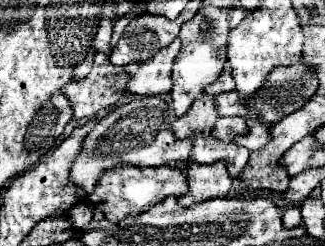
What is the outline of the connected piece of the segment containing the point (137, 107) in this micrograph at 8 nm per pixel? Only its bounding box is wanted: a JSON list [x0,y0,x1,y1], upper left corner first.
[71,97,193,195]

